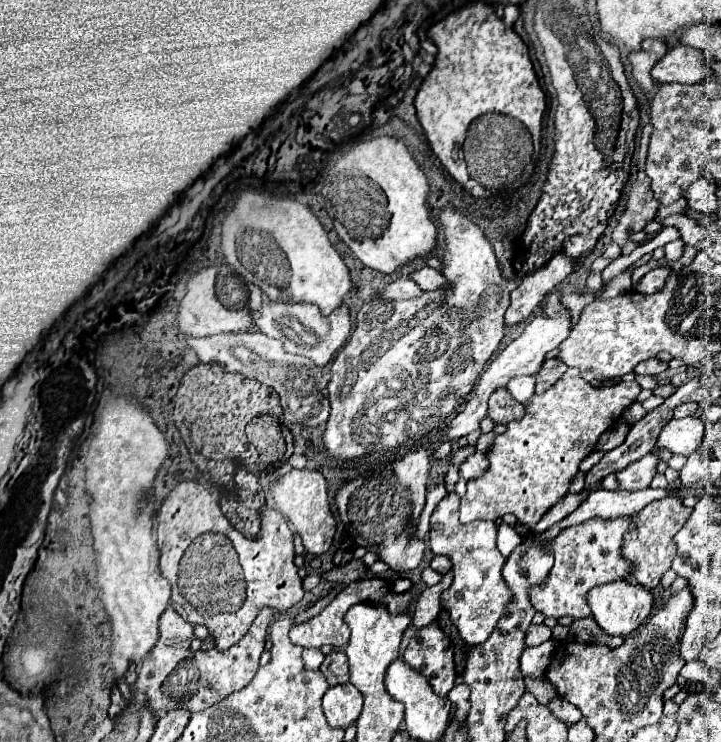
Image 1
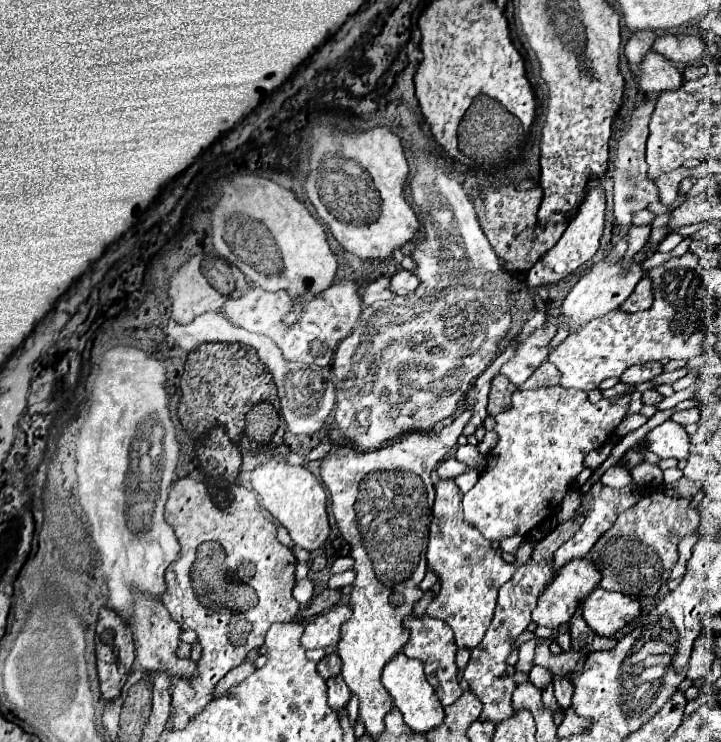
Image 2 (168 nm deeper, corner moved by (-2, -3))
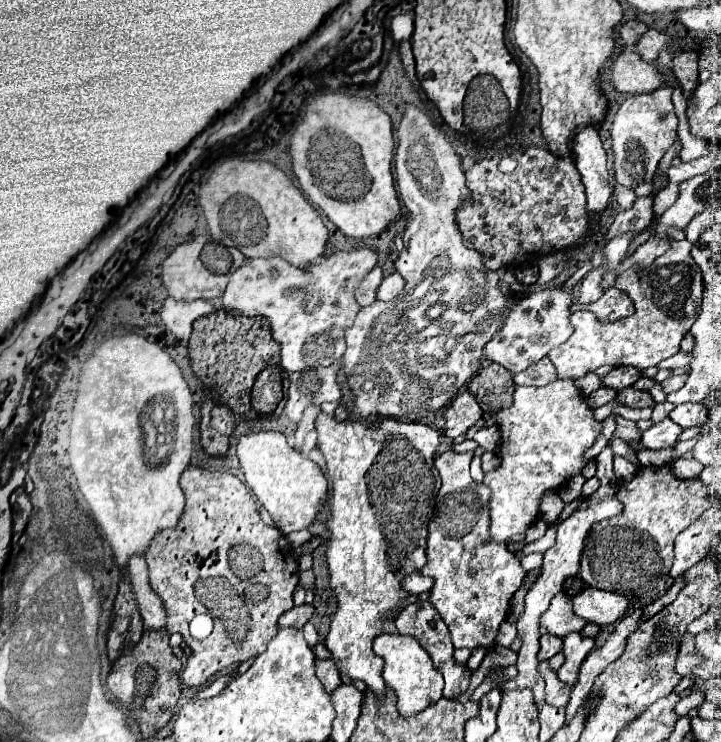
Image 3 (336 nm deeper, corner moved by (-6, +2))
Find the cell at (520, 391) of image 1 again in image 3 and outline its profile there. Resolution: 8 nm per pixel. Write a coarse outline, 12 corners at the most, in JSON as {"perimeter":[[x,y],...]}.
{"perimeter":[[574,290],[518,300],[484,356],[512,374],[572,334]]}

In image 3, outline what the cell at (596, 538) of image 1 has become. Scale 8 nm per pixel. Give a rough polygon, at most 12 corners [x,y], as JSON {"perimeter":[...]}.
{"perimeter":[[556,594],[540,624],[564,638],[586,622],[572,614],[568,596]]}

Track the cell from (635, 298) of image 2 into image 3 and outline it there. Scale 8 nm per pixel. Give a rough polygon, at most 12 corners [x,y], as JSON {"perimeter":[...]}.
{"perimeter":[[608,288],[592,304],[572,304],[571,312],[584,308],[604,322],[628,318],[632,300]]}

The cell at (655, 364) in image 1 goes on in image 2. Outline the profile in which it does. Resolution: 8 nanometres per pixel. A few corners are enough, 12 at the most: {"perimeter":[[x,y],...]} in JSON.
{"perimeter":[[660,361],[632,365],[620,381],[644,383],[658,377],[664,367]]}

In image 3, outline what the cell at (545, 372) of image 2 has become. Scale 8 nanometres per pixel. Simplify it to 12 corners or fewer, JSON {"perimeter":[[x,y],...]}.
{"perimeter":[[550,358],[514,374],[516,386],[546,386],[556,380]]}

